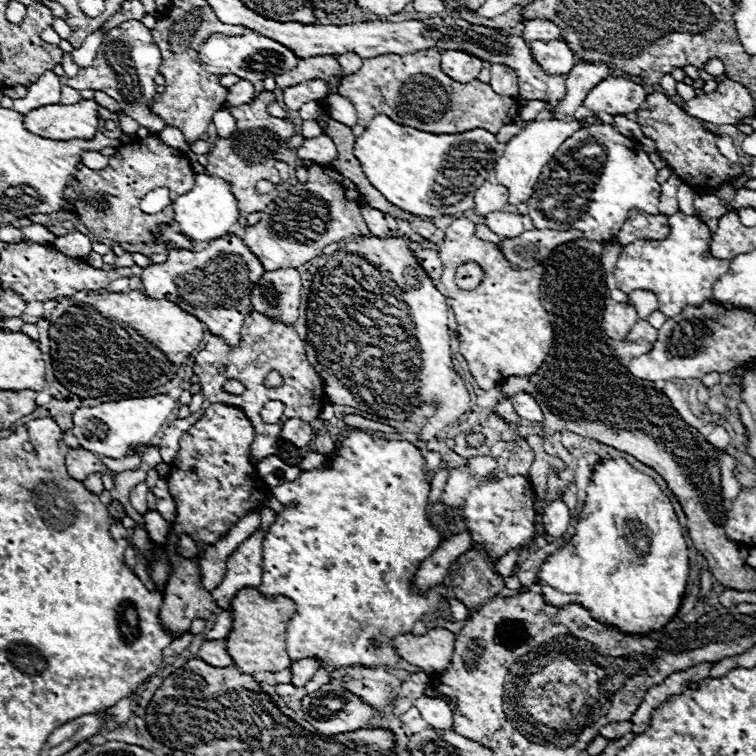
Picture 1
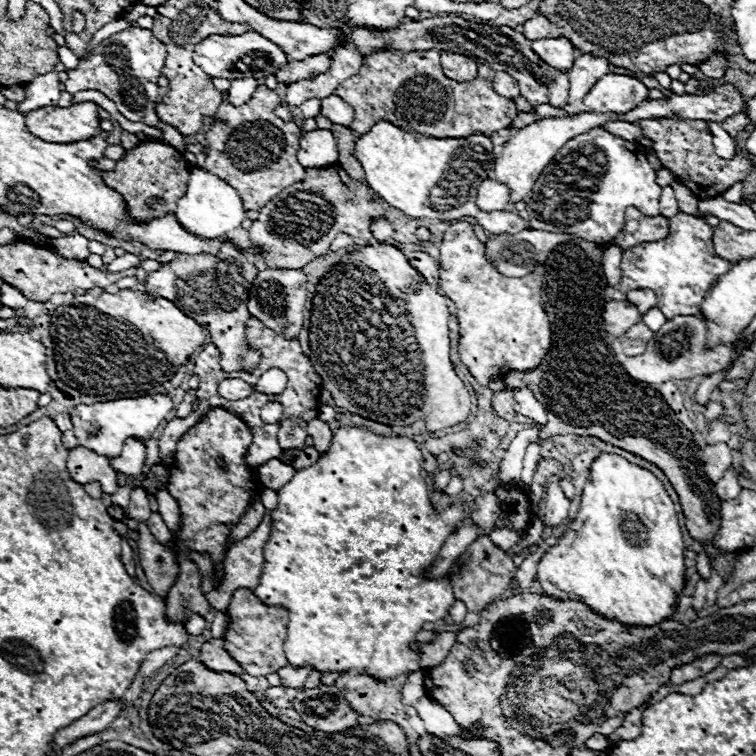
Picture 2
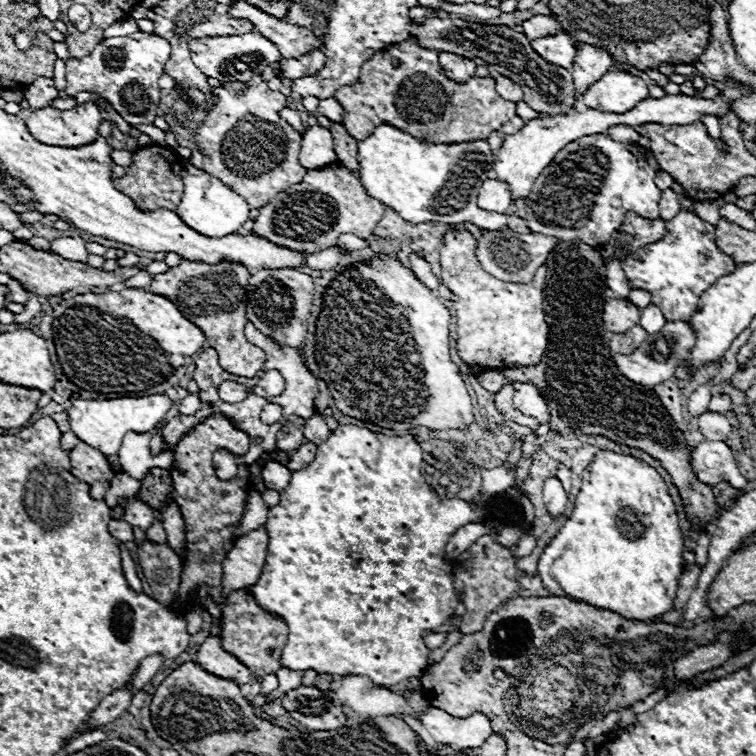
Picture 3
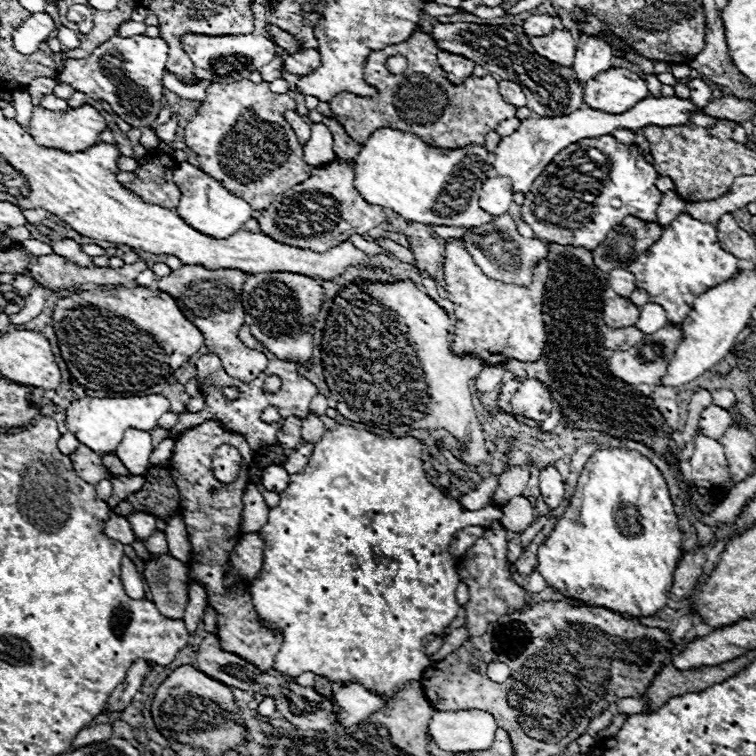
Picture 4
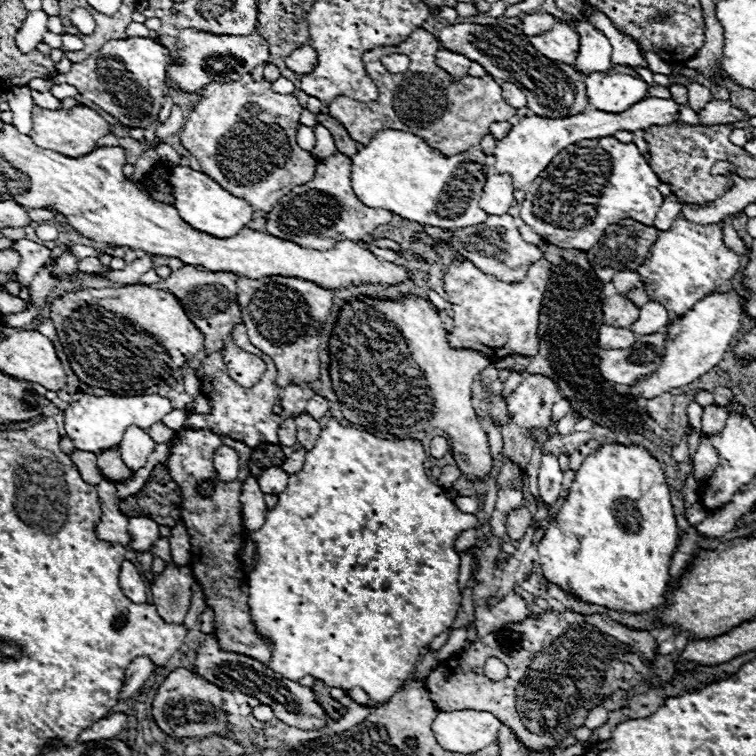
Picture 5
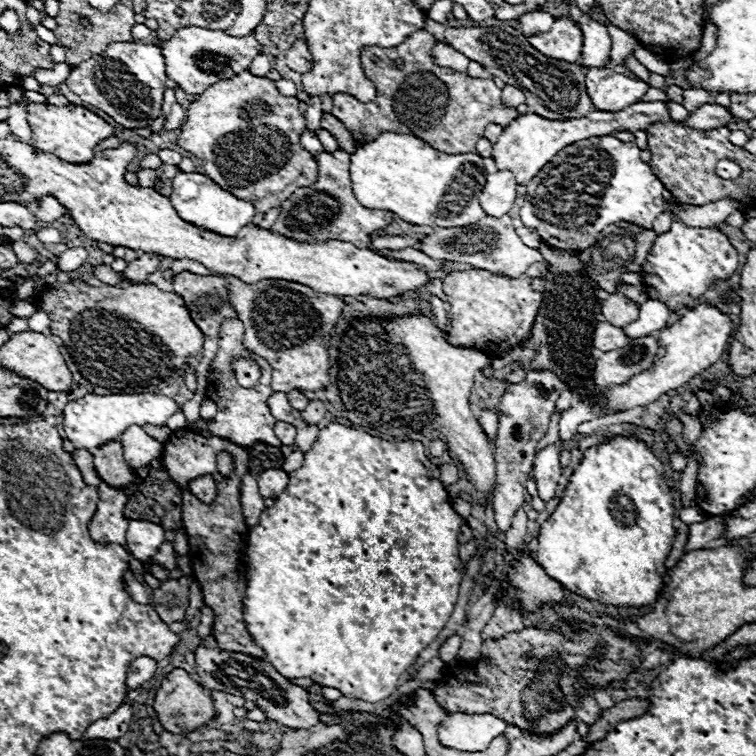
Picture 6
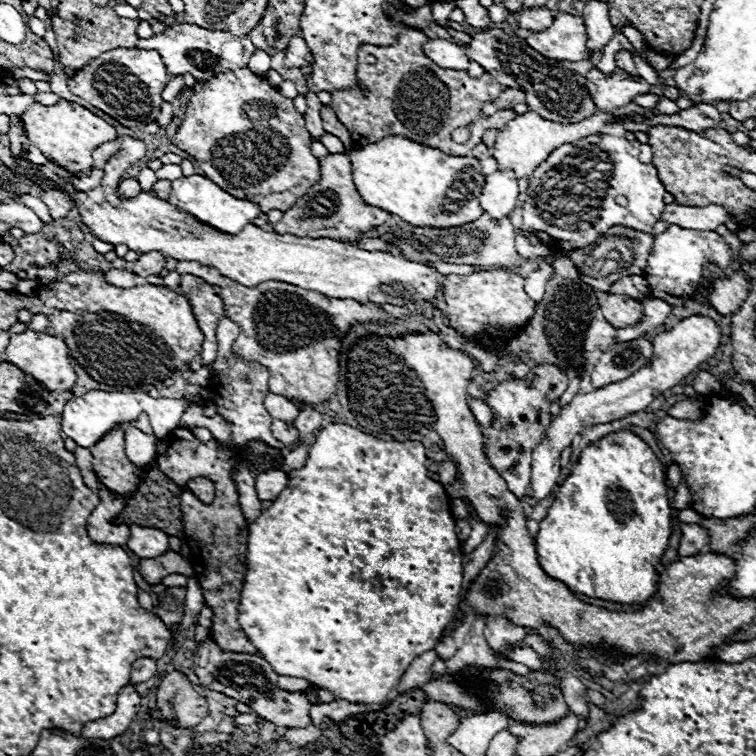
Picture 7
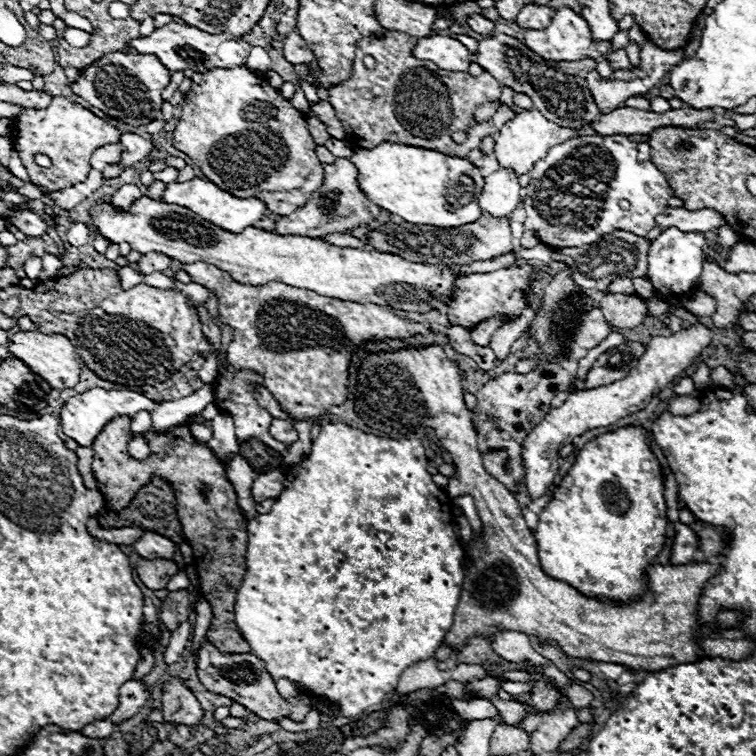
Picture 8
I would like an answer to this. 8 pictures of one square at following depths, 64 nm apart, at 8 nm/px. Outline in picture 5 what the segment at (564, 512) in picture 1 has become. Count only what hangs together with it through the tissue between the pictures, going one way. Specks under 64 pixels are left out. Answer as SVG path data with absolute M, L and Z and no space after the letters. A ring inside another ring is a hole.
M542 456L538 470L538 490L544 504L554 504L562 492L562 470L556 456Z

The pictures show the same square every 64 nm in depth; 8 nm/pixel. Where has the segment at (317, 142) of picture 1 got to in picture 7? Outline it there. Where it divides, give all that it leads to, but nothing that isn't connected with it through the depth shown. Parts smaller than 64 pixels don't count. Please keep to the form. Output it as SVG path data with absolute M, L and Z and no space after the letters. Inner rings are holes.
M328 132L320 138L320 142L326 146L326 150L328 150L330 154L334 154L334 152L348 152L348 150L344 148L344 144L342 144L336 136L332 136L332 134L328 134Z

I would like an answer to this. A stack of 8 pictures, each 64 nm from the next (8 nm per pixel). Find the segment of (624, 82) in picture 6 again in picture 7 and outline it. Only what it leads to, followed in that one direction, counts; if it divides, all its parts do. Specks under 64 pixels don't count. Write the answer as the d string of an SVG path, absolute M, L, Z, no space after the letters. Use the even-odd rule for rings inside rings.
M592 68L586 74L586 88L596 108L604 112L622 108L630 104L636 96L650 92L650 84L644 78L632 78L620 68L612 74L602 74L598 68Z

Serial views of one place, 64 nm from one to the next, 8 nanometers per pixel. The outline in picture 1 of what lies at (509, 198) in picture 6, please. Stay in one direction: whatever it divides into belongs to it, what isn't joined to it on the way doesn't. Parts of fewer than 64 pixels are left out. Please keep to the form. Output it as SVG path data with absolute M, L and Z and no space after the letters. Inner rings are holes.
M484 182L476 192L474 192L474 214L476 216L488 216L492 212L500 212L506 206L508 192L500 184Z

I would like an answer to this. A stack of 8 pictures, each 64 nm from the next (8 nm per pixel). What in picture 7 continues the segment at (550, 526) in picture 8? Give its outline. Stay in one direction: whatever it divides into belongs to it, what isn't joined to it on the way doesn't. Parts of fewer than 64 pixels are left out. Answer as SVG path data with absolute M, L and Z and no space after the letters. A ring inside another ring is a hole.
M620 430L620 432L612 432L612 434L604 436L602 440L594 442L582 450L578 464L572 468L572 474L560 486L560 492L556 494L556 500L550 506L548 516L540 522L540 530L536 534L536 554L538 554L538 562L544 568L544 572L550 578L566 584L576 594L584 594L584 596L600 598L600 600L608 600L608 602L618 602L618 604L644 604L648 598L654 596L654 592L658 588L658 568L662 566L660 562L668 548L670 534L672 534L672 504L670 504L670 496L668 496L664 466L660 464L660 460L654 456L650 446L642 438L638 438L632 432Z

